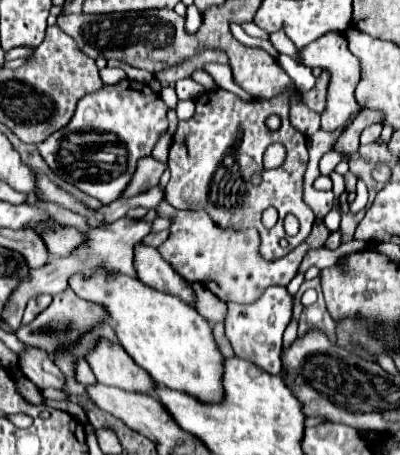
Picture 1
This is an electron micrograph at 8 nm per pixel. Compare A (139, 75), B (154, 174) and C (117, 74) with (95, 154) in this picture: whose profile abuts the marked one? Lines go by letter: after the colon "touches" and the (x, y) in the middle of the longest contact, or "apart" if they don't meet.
A: touches (137, 81)
B: touches (134, 174)
C: touches (116, 83)

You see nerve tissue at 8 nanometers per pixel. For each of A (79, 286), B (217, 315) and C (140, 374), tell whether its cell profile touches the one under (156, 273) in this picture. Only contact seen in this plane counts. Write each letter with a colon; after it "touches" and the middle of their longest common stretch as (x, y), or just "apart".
A: touches (163, 291)
B: touches (190, 290)
C: apart

